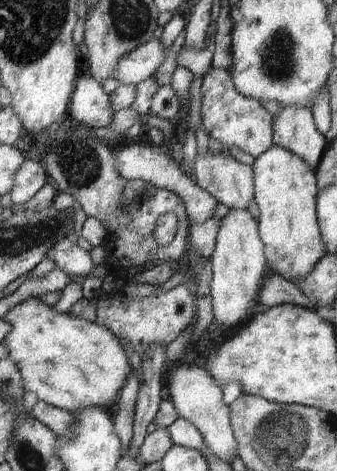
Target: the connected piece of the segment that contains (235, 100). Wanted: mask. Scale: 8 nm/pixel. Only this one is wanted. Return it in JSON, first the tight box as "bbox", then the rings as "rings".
{"bbox":[201,69,273,159],"rings":[[[210,69],[203,77],[201,93],[201,120],[208,136],[216,138],[226,149],[236,147],[255,159],[273,146],[273,117],[258,100],[238,93],[228,71]]]}

